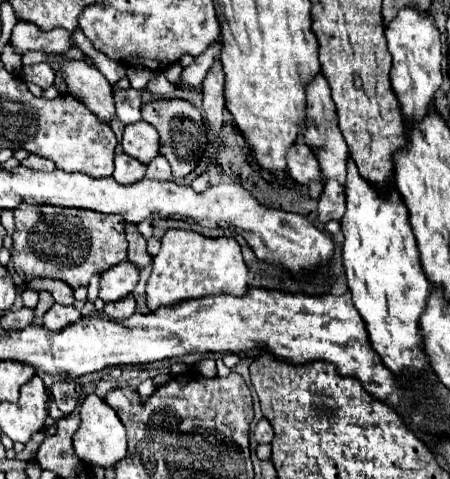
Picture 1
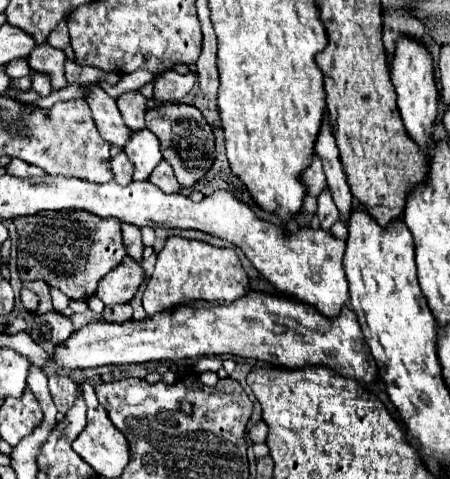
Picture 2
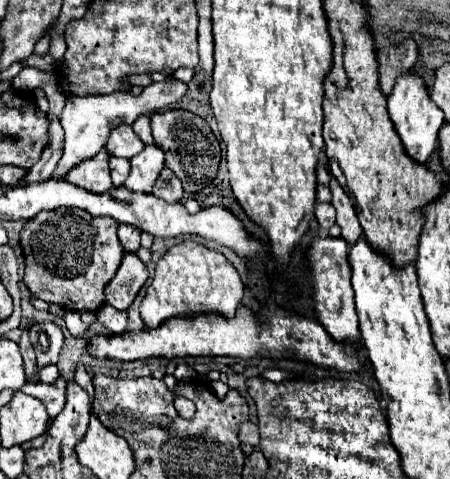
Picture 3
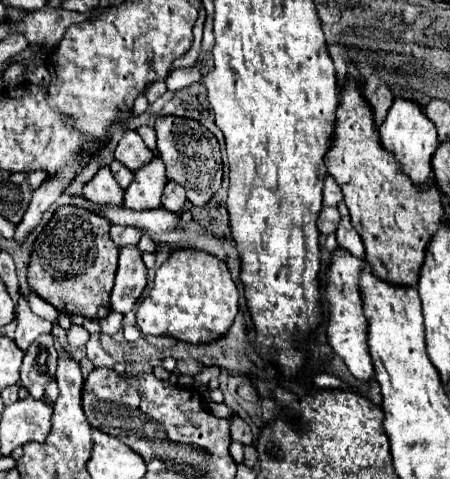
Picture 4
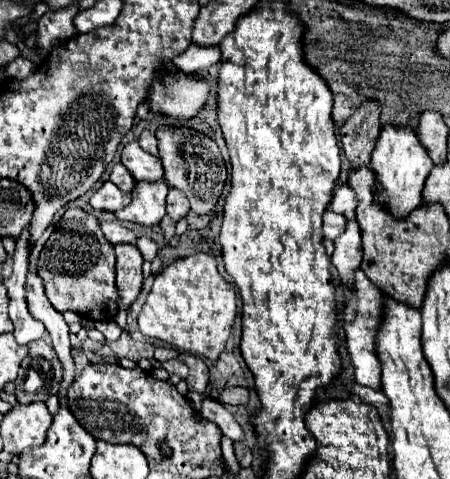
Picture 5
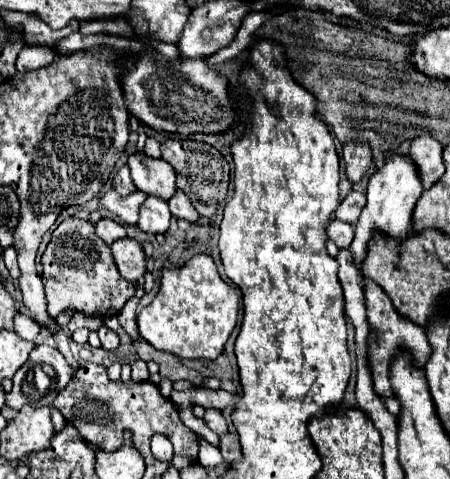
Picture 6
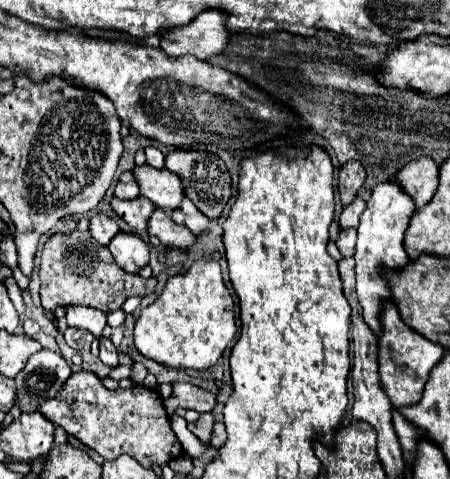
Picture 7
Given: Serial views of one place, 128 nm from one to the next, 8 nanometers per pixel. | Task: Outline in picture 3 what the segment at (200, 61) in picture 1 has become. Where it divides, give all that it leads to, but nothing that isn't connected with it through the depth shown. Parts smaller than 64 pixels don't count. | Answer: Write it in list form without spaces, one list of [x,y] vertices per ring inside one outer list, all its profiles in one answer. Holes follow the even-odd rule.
[[[168,76],[168,80],[154,82],[148,88],[144,88],[140,96],[132,96],[128,92],[112,92],[112,94],[106,94],[106,96],[100,96],[100,98],[68,96],[64,110],[58,116],[62,128],[64,128],[64,134],[66,134],[64,154],[62,154],[62,158],[60,158],[60,162],[54,168],[50,178],[52,180],[64,180],[66,174],[72,168],[82,164],[84,160],[90,160],[92,156],[96,156],[106,146],[108,136],[116,126],[120,126],[120,124],[128,124],[130,126],[130,124],[134,124],[134,120],[138,116],[152,114],[154,110],[160,110],[160,108],[166,108],[166,106],[170,106],[174,102],[178,102],[186,94],[186,90],[188,90],[186,84],[182,84],[174,76]]]

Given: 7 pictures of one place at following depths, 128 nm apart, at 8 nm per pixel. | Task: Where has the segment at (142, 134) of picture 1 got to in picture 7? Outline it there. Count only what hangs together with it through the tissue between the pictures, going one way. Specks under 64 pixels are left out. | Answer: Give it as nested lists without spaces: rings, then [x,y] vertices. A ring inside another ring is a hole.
[[[158,208],[154,210],[152,220],[148,222],[148,232],[156,236],[162,242],[162,246],[168,246],[168,248],[190,250],[196,242],[196,236],[184,224],[176,224],[172,218],[168,218],[164,210],[158,210]]]

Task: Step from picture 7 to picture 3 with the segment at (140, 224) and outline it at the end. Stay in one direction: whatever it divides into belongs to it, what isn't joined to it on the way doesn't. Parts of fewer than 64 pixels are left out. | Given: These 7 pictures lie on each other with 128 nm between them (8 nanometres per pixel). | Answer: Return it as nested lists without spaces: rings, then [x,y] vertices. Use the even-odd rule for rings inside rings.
[[[100,152],[100,156],[94,156],[92,160],[86,160],[66,176],[66,180],[78,188],[84,188],[92,194],[106,194],[114,188],[108,168],[108,152]]]

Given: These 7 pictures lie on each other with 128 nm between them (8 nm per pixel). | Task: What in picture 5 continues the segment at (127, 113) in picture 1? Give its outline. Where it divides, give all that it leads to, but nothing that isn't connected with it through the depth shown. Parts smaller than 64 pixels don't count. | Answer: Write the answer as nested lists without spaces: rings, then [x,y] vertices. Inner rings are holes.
[[[144,130],[142,132],[142,136],[140,136],[140,140],[138,140],[138,144],[140,144],[140,148],[144,148],[148,154],[152,154],[152,156],[158,156],[158,146],[156,146],[156,136],[150,132],[150,130]]]

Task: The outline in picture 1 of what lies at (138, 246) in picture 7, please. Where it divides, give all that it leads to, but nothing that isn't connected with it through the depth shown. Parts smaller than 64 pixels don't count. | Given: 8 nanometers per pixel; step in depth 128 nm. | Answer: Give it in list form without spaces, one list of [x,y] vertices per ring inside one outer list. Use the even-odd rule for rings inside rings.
[[[124,260],[116,268],[110,268],[100,276],[100,298],[104,302],[116,302],[132,294],[138,284],[138,268]]]

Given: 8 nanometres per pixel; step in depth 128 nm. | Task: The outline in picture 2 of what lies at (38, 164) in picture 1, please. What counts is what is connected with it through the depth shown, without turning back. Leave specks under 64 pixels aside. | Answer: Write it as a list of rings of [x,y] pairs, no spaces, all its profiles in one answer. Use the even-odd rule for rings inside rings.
[[[12,158],[10,164],[6,166],[6,174],[16,176],[16,178],[32,178],[32,176],[44,176],[46,172],[42,168],[36,168],[32,164],[24,164],[18,158]]]

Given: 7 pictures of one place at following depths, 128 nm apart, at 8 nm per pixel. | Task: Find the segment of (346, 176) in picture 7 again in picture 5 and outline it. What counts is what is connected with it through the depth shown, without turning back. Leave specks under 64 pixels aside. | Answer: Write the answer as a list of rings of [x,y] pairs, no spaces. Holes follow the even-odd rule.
[[[364,104],[364,108],[356,110],[350,120],[340,128],[342,148],[352,168],[362,168],[370,164],[370,154],[380,134],[378,122],[378,106],[380,104]]]

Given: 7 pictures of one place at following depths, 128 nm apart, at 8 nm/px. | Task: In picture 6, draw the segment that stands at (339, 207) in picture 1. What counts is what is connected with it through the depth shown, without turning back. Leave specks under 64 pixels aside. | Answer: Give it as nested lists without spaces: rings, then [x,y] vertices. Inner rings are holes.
[[[332,220],[328,226],[328,238],[342,250],[348,248],[354,236],[354,228],[350,224],[340,224],[338,220]]]

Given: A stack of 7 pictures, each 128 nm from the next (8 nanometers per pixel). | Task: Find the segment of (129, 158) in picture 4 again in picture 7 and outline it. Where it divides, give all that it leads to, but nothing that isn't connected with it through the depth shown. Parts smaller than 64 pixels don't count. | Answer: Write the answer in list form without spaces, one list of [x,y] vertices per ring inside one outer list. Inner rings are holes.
[[[136,166],[134,176],[142,194],[150,202],[154,202],[156,208],[162,208],[162,210],[180,208],[180,202],[184,198],[184,186],[176,174],[168,172],[166,168],[154,170],[148,166]]]

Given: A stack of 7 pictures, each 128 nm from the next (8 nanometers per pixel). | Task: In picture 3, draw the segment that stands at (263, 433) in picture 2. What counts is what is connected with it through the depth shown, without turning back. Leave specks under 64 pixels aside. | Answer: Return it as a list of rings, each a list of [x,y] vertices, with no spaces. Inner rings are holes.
[[[244,422],[244,424],[240,426],[240,432],[238,432],[240,442],[250,444],[250,446],[258,446],[258,444],[260,444],[258,436],[260,436],[260,434],[258,434],[258,426],[256,426],[256,424],[252,424],[252,422]]]

